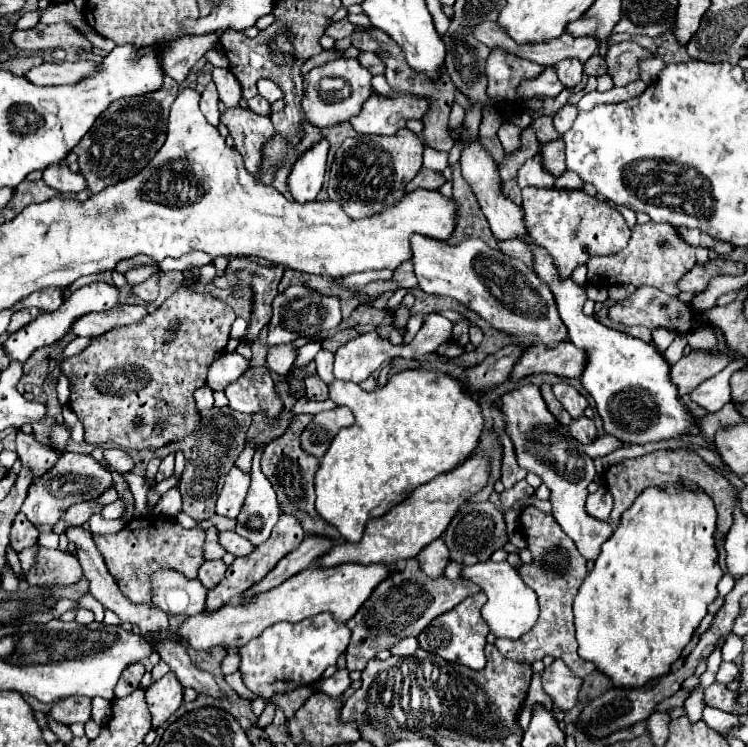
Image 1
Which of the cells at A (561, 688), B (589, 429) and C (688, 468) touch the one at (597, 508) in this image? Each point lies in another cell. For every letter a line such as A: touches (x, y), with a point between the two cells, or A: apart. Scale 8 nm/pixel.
A: apart
B: apart
C: touches (608, 490)

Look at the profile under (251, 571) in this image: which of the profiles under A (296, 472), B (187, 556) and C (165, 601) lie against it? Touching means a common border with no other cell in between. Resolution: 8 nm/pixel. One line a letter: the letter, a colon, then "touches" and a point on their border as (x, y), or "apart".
A: touches (297, 520)
B: apart
C: touches (205, 600)

